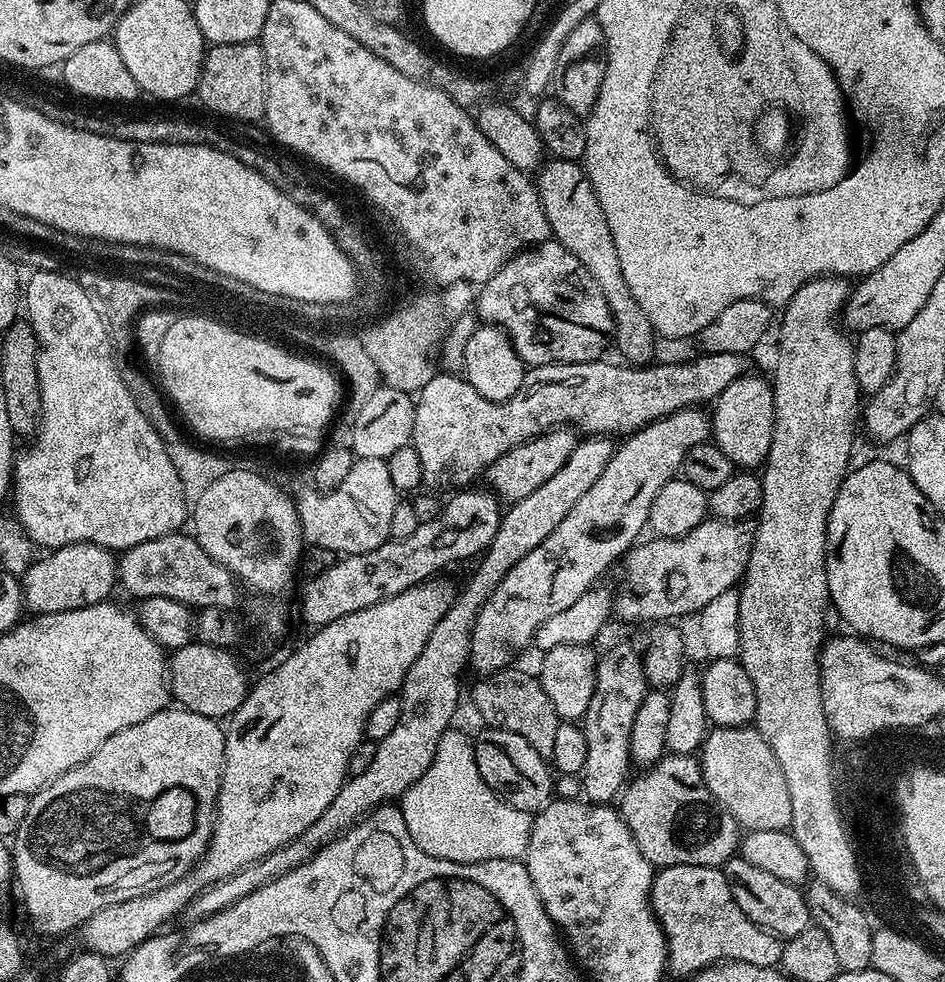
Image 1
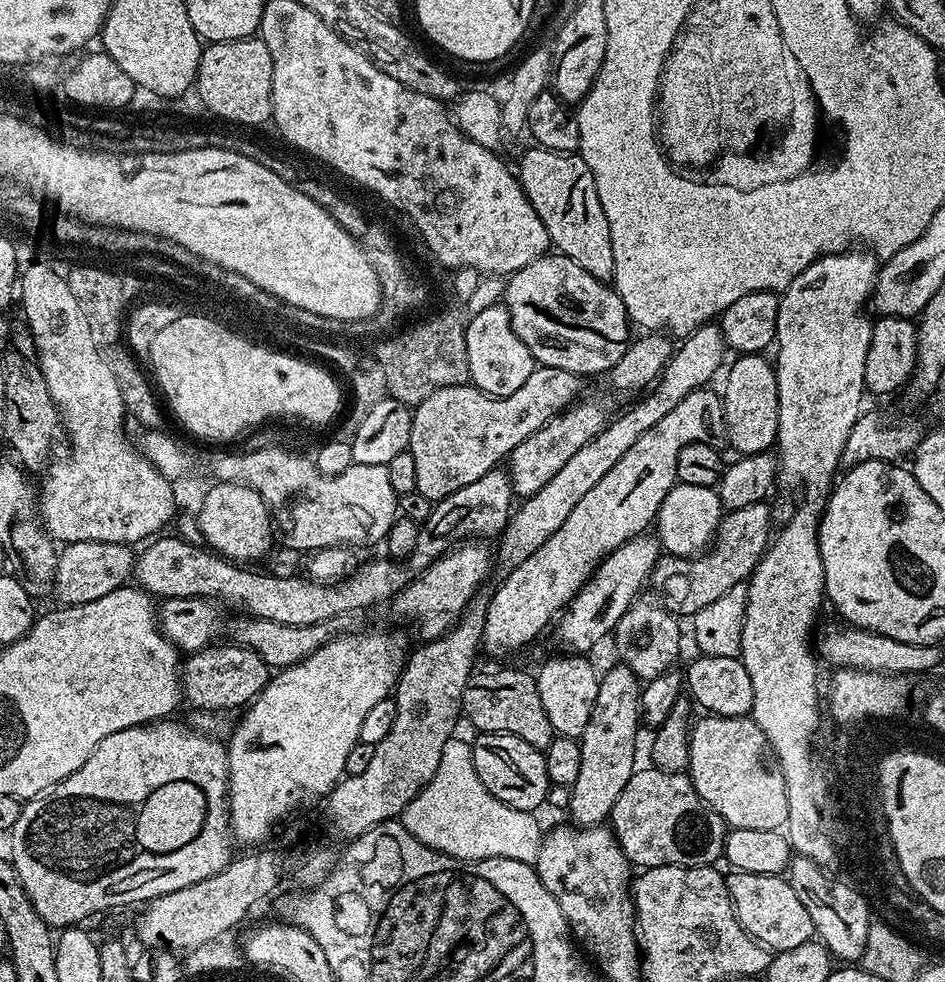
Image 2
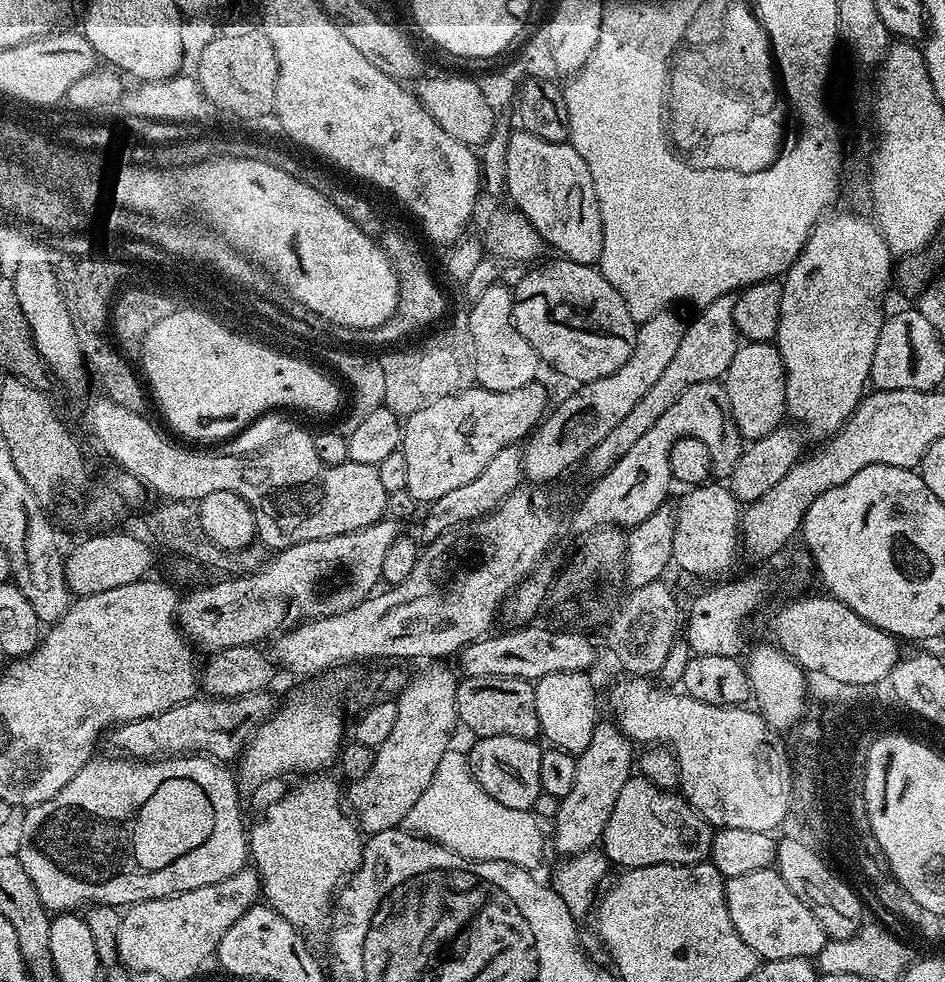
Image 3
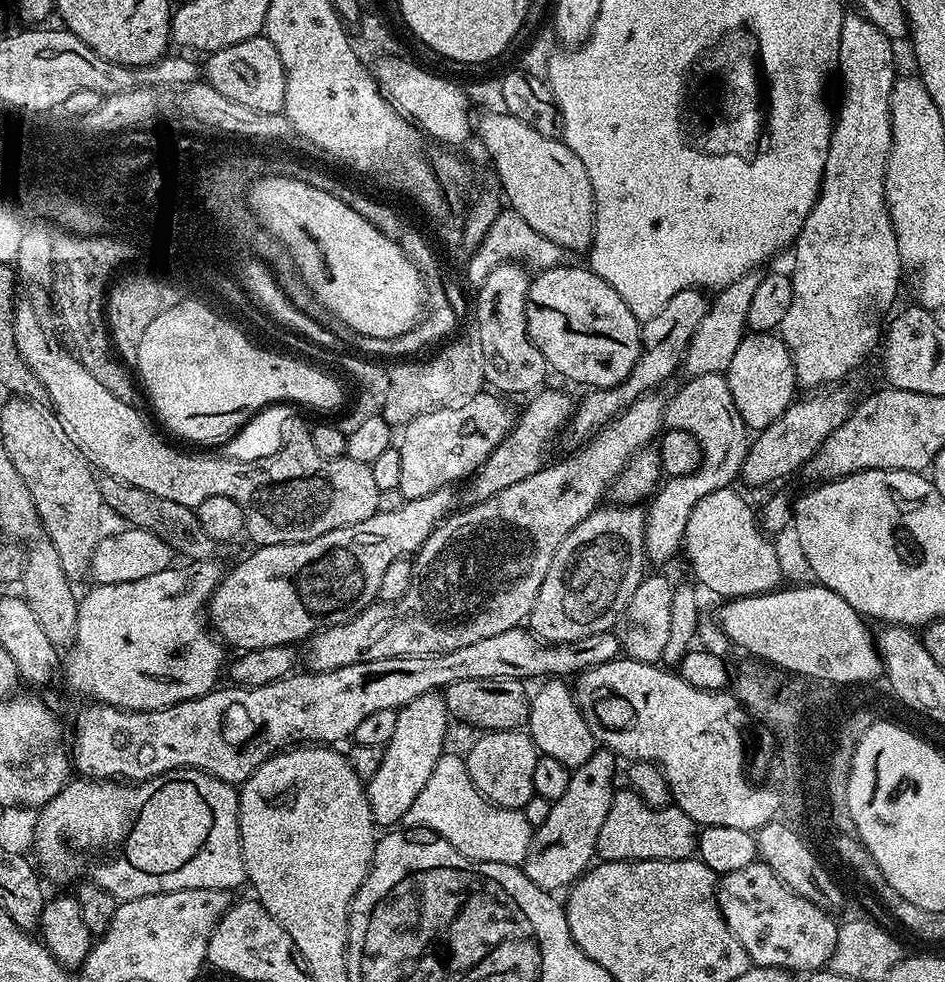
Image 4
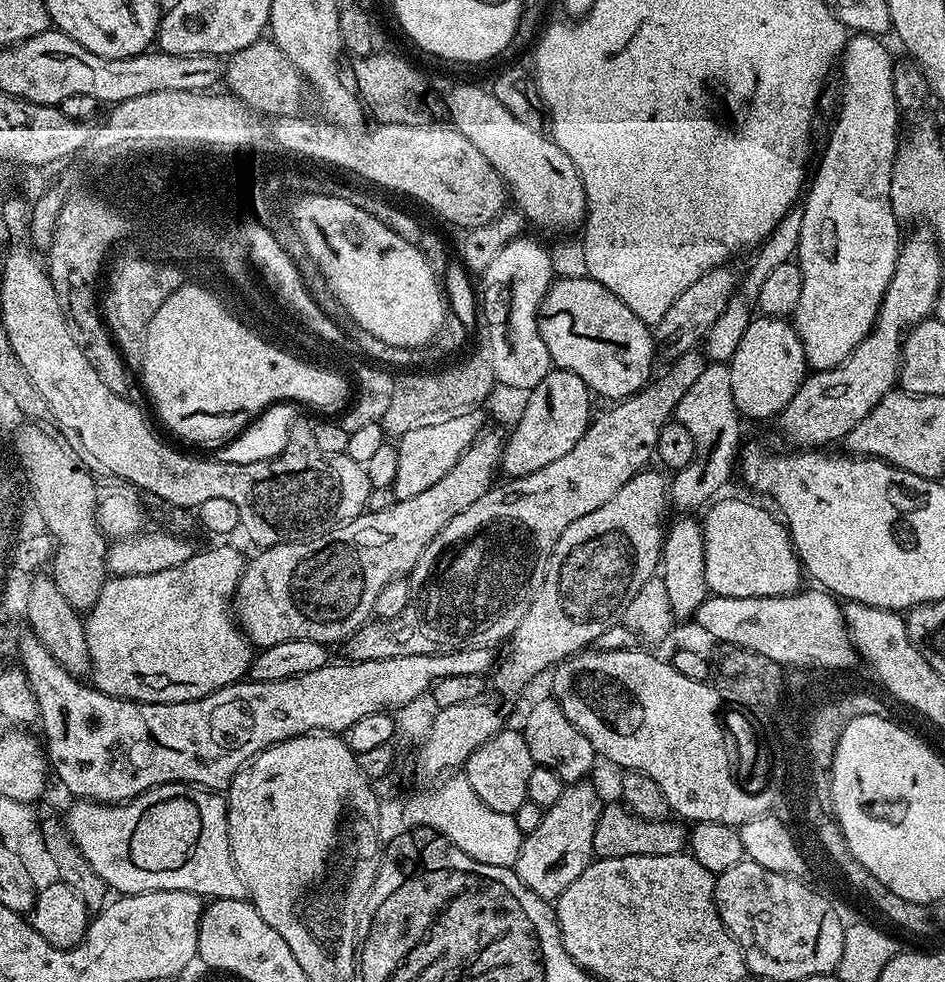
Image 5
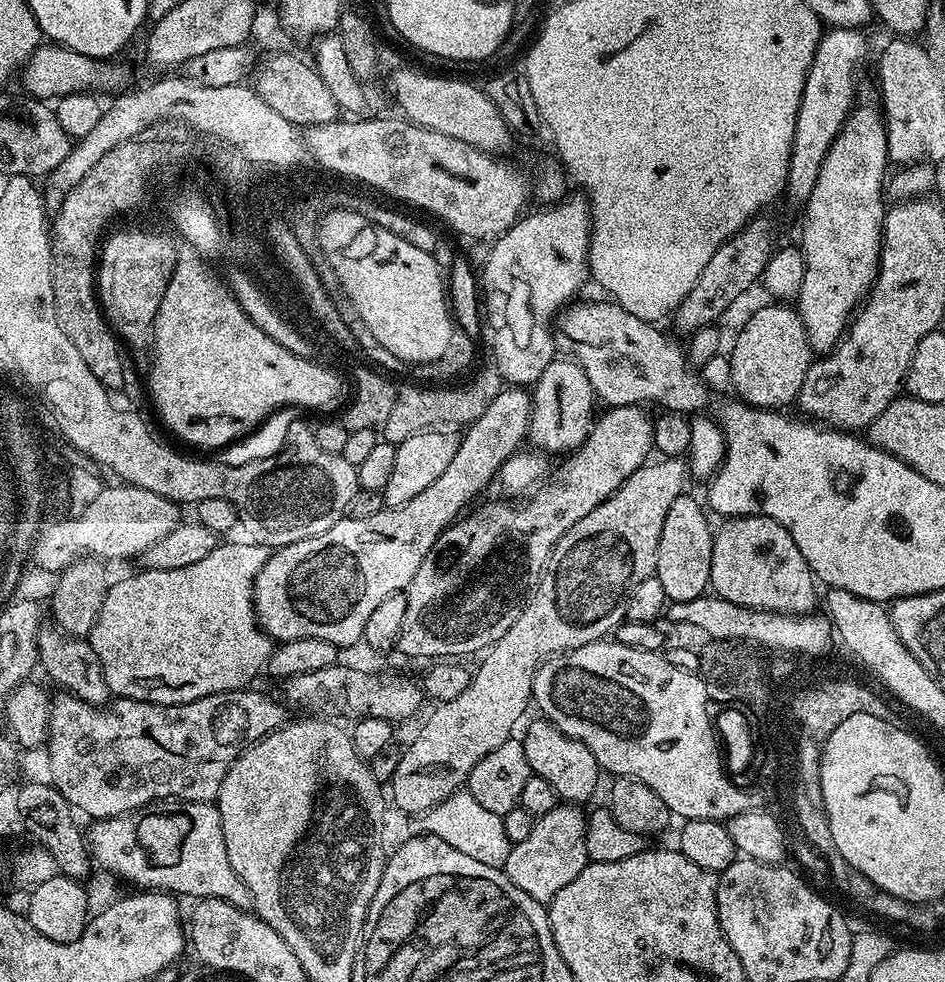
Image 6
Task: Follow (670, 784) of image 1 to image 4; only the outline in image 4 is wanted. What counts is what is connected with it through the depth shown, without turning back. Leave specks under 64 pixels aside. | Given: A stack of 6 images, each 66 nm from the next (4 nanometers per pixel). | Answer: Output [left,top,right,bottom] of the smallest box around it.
[596,788,700,861]

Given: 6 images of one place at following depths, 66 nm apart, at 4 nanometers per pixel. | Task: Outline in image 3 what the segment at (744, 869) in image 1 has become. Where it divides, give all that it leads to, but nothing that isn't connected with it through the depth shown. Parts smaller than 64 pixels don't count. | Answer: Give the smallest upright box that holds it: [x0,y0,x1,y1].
[724,867,830,961]

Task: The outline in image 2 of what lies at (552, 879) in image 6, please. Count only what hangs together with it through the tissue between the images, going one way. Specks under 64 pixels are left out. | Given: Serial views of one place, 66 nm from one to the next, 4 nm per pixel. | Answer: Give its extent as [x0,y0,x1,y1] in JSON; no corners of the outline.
[567,662,641,826]

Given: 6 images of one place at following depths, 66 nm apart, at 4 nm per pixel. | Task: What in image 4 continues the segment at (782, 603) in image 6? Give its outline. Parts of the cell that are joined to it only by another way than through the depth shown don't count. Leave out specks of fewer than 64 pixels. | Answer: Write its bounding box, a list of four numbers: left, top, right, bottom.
[682,486,782,598]

